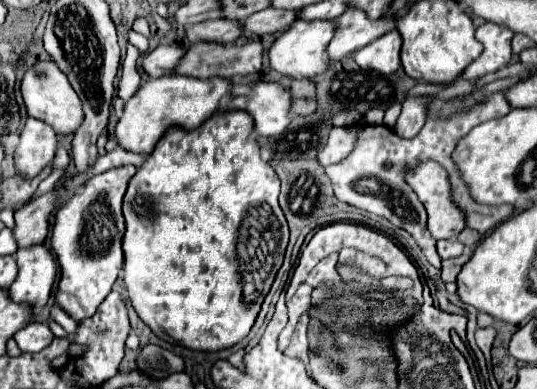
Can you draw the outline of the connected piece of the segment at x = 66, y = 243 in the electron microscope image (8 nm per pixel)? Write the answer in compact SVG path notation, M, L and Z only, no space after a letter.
M121 166L93 176L55 216L51 244L61 266L61 280L55 298L75 322L91 318L97 312L119 276L123 266L121 238L125 230L121 202L135 172L135 166Z

